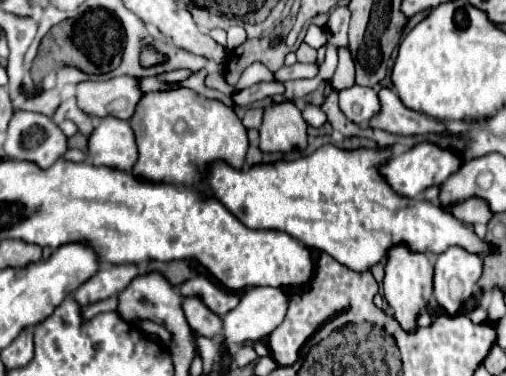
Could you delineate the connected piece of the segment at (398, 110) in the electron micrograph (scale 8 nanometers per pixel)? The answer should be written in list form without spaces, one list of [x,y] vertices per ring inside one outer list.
[[[380,86],[378,98],[380,98],[380,112],[370,120],[372,128],[382,128],[406,136],[424,134],[424,132],[444,132],[444,126],[430,122],[428,118],[422,118],[418,116],[418,112],[404,106],[398,94],[394,92],[394,88]]]

